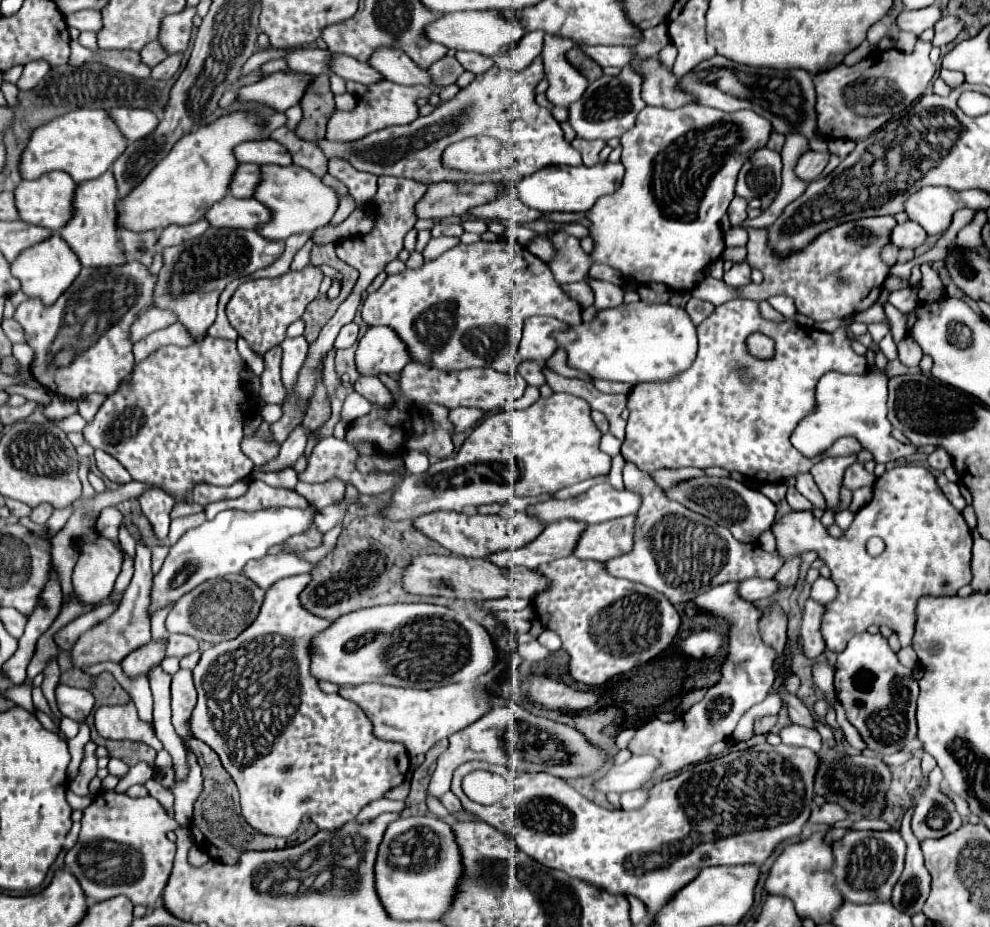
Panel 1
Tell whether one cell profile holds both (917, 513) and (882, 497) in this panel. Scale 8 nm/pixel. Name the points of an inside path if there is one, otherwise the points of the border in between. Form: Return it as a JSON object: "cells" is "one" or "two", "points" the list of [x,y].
{"cells":"one","points":[[911,499],[899,504]]}

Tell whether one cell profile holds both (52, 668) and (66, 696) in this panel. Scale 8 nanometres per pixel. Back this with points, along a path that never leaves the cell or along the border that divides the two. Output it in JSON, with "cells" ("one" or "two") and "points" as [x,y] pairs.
{"cells":"two","points":[[60,684],[58,684],[58,686],[56,686],[55,689],[56,704],[59,708],[59,711],[61,711],[61,713],[64,716]]}

